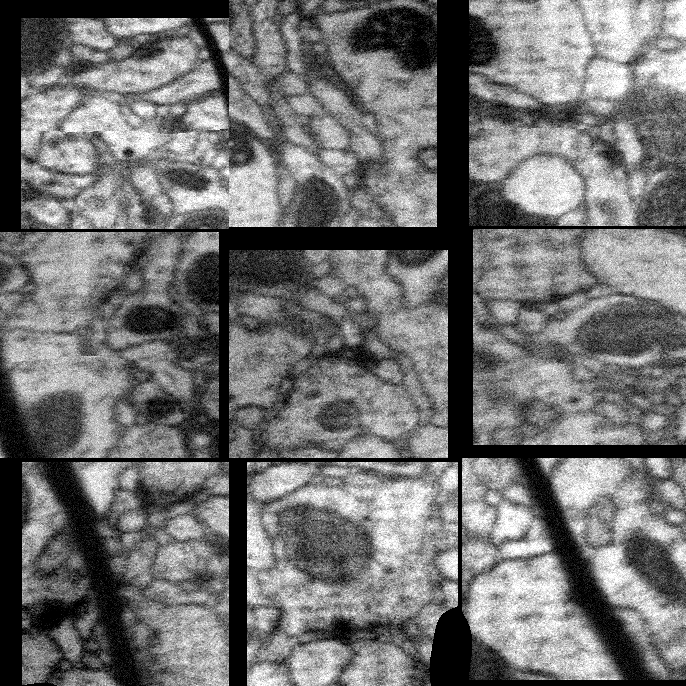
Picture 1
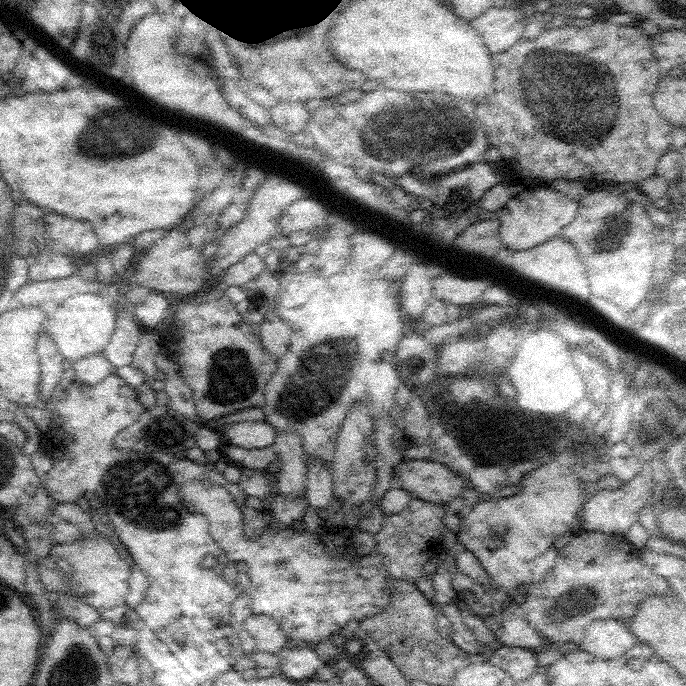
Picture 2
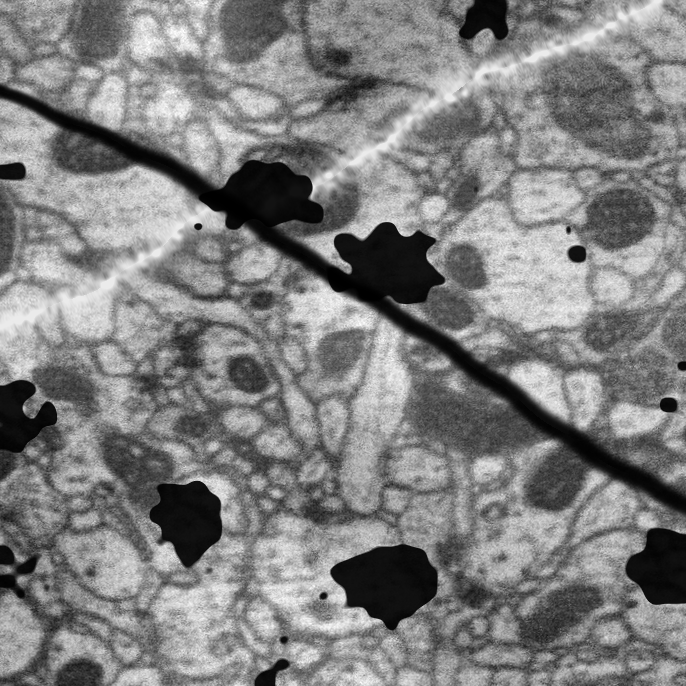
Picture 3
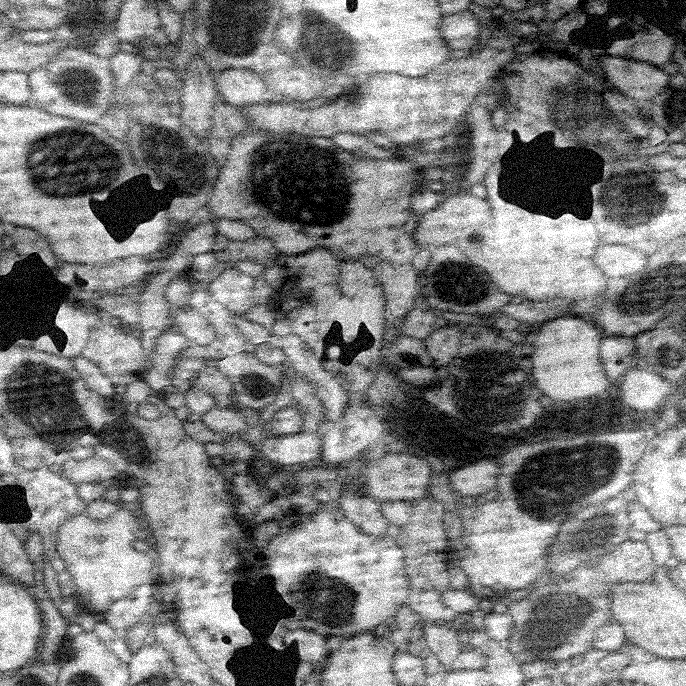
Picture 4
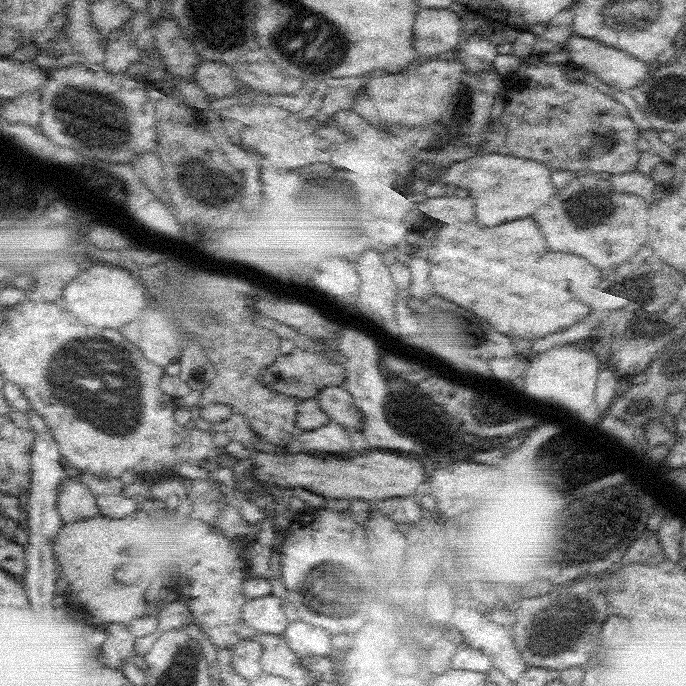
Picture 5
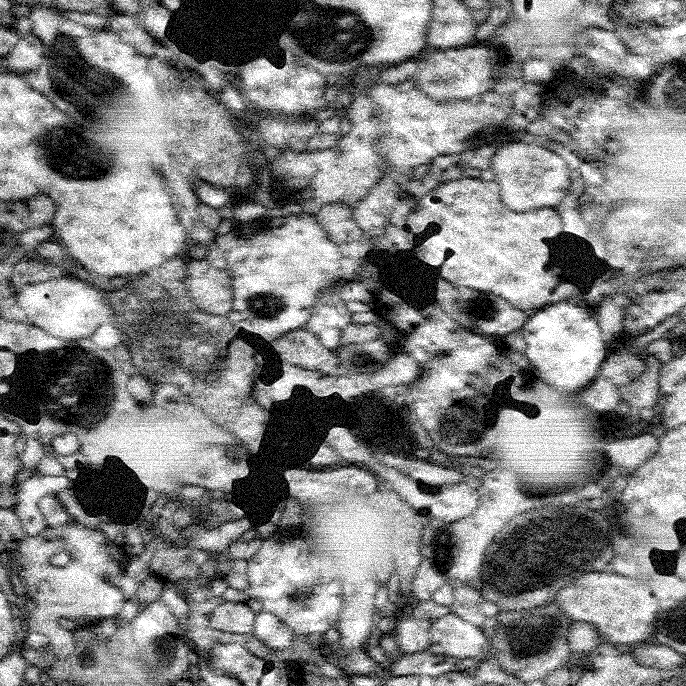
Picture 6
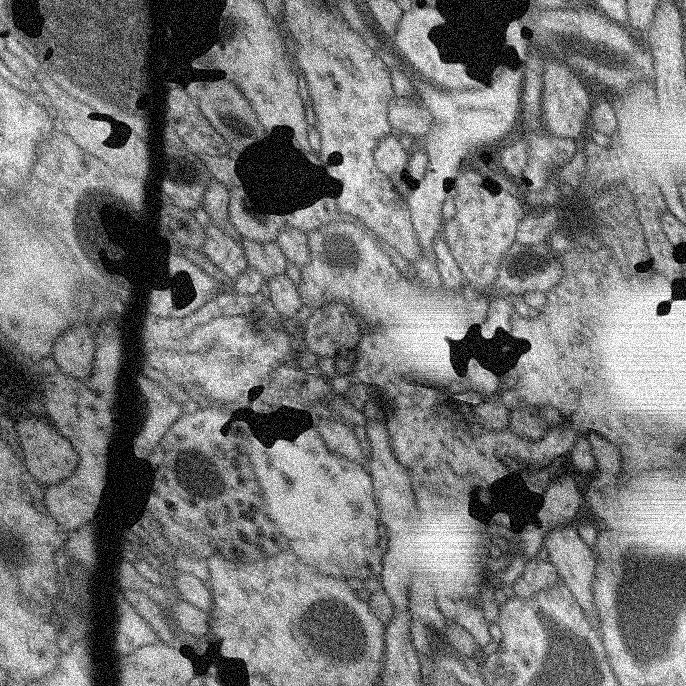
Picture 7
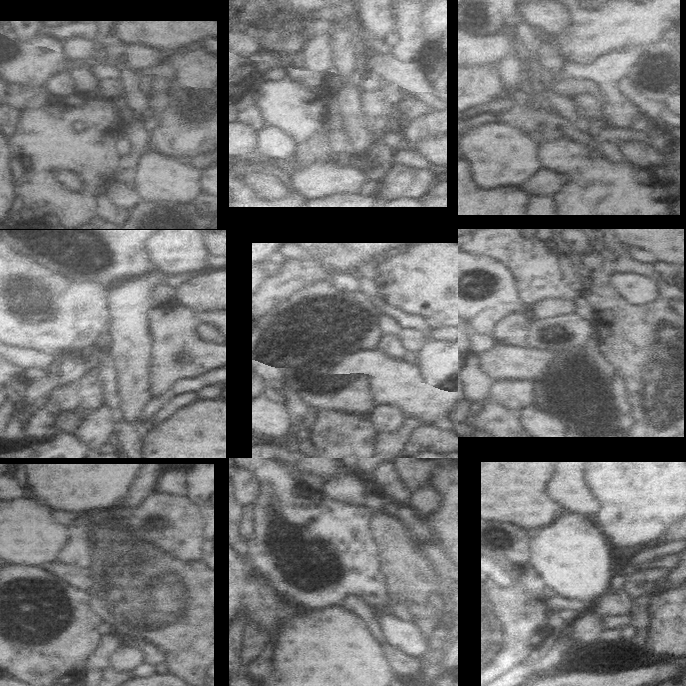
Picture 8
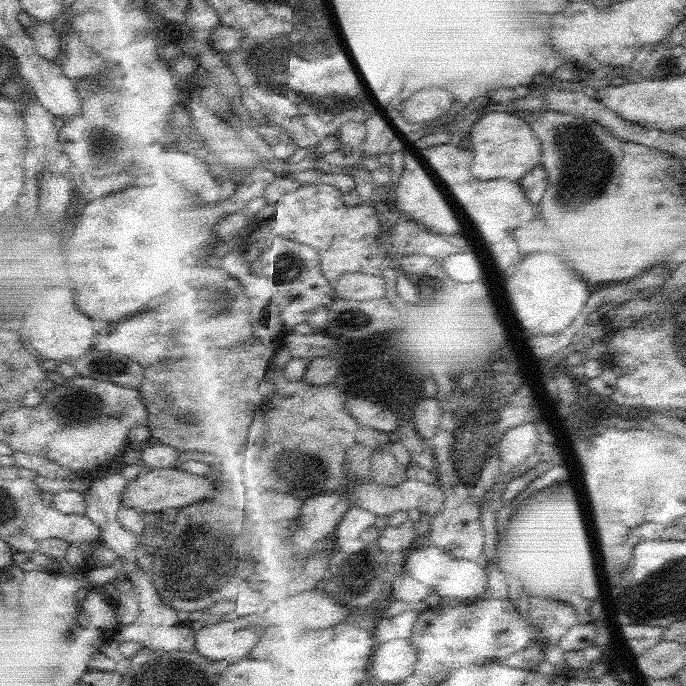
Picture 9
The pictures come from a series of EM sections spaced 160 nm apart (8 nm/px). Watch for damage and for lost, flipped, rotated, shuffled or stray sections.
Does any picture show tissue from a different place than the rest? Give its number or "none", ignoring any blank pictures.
7

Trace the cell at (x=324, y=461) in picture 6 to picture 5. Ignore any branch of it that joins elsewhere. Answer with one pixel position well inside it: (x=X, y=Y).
(x=329, y=439)

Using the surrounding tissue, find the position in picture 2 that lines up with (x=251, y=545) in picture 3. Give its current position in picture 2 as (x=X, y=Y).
(x=243, y=549)

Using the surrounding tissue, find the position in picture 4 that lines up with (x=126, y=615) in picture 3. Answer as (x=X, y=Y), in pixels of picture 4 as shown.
(x=132, y=616)

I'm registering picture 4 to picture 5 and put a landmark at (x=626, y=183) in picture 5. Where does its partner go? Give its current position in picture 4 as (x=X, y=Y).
(x=667, y=170)

